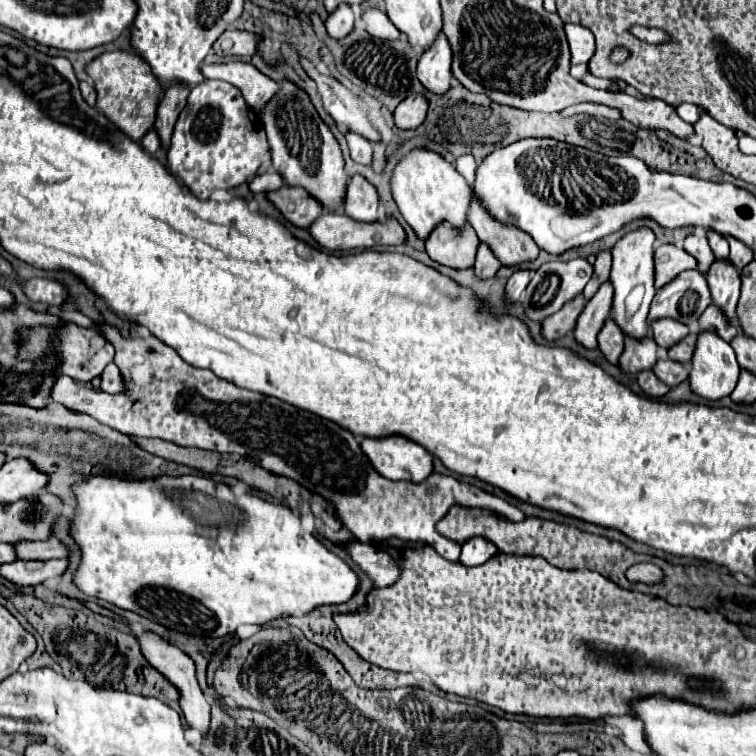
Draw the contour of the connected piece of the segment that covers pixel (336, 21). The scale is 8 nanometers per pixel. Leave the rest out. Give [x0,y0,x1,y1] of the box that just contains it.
[324,6,354,38]

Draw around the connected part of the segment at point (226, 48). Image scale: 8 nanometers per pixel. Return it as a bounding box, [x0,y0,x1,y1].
[212,30,258,56]

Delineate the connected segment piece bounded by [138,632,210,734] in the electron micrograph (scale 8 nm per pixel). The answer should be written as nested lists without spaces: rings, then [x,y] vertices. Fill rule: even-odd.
[[[146,632],[146,634],[144,634],[142,638],[138,638],[138,640],[140,640],[140,646],[142,646],[142,654],[148,658],[150,666],[156,668],[172,686],[176,686],[176,690],[178,690],[178,694],[180,694],[180,708],[182,708],[182,712],[184,712],[184,716],[186,716],[186,722],[188,722],[192,728],[196,728],[196,730],[200,730],[202,734],[206,734],[206,732],[208,732],[208,726],[210,726],[210,704],[208,704],[206,696],[202,694],[202,690],[200,690],[200,686],[198,686],[196,670],[194,670],[192,658],[190,658],[188,654],[184,654],[180,648],[172,646],[170,642],[162,640],[160,636],[156,636],[156,634],[152,634],[152,632]]]

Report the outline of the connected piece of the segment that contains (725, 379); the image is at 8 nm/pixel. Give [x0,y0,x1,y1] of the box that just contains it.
[688,332,738,400]

